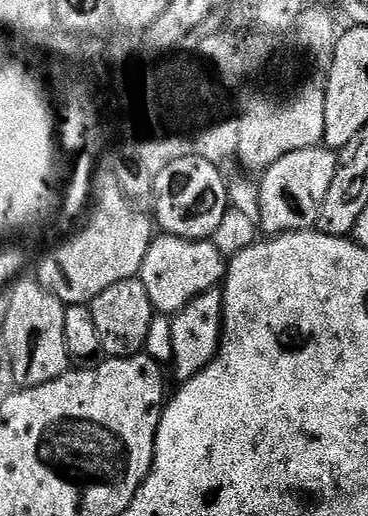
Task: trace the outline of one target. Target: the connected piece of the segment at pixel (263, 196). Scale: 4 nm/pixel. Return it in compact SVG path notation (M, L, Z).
M324 146L293 150L277 162L273 162L257 180L260 202L258 227L274 238L284 232L306 232L315 228L321 210L321 202L333 182L333 174L339 165L338 155Z

